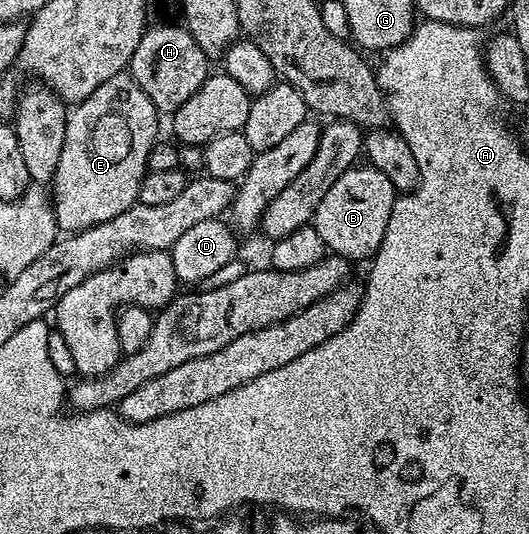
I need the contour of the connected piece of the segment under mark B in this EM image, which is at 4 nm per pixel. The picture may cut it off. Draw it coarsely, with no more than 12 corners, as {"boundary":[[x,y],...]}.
{"boundary":[[356,164],[313,219],[330,253],[370,260],[397,192]]}

